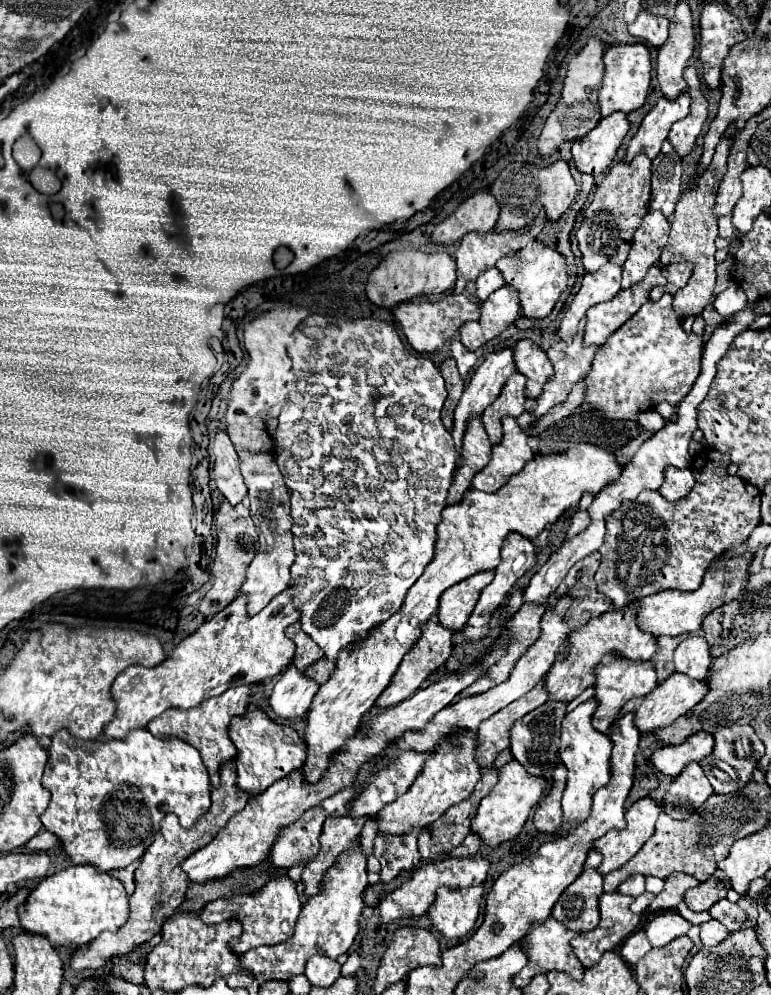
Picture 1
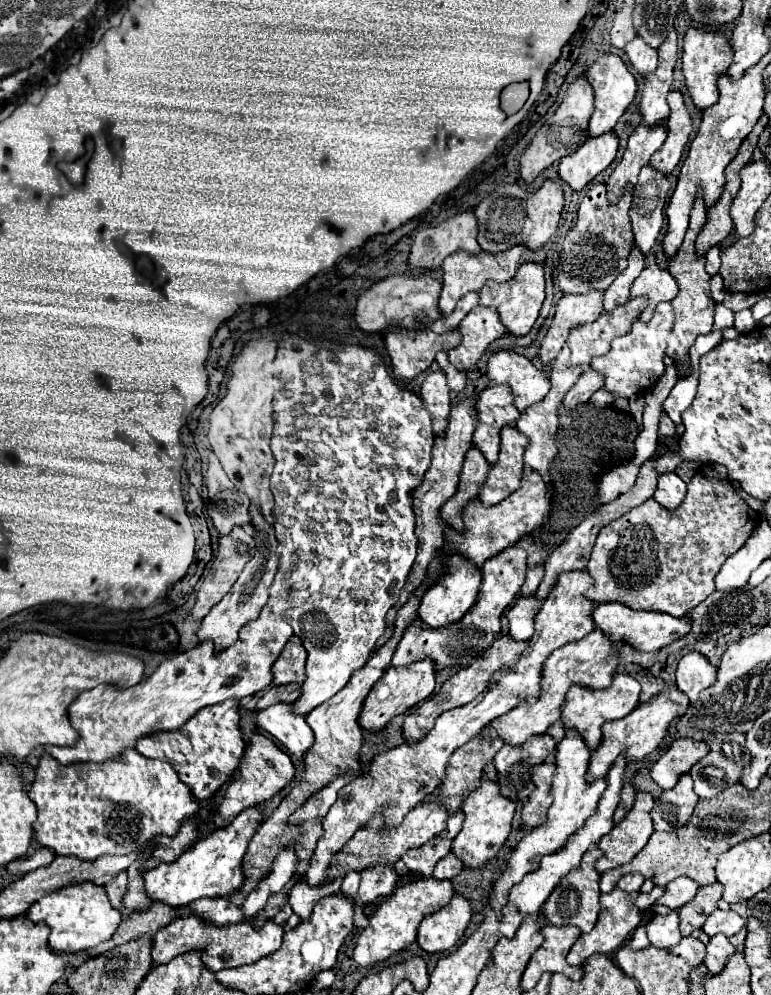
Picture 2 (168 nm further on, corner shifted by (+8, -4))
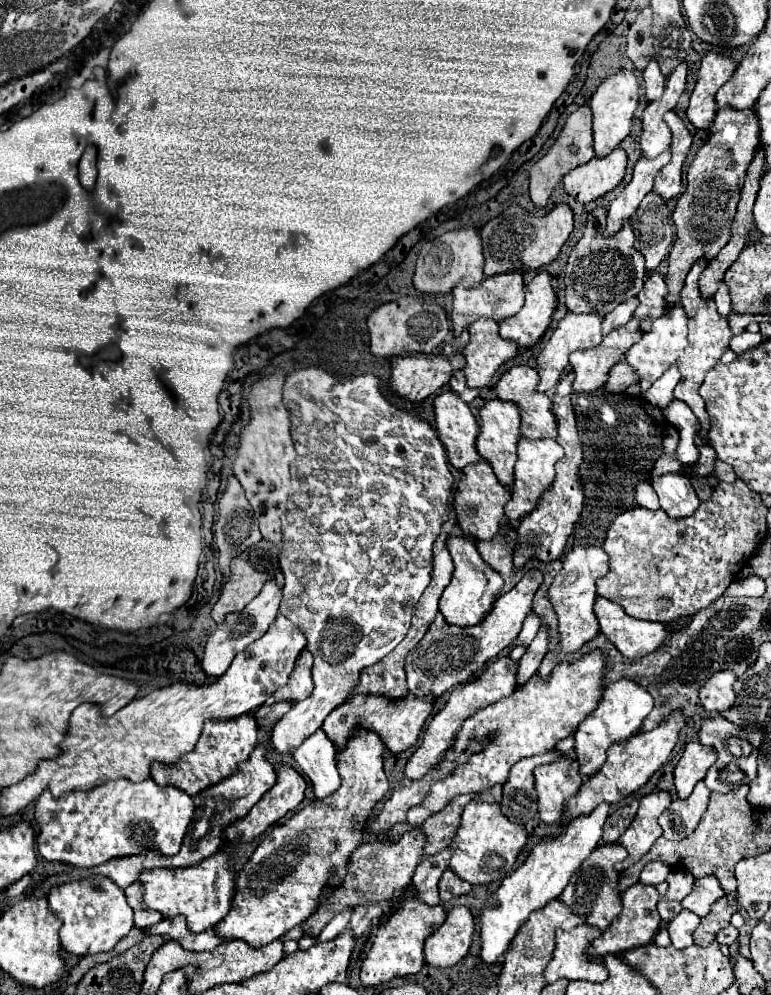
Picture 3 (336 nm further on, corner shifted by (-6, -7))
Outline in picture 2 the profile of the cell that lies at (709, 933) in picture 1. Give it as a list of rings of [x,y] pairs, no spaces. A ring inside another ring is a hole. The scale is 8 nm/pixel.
[[[716,934],[710,936],[708,944],[706,944],[706,958],[704,958],[704,966],[710,972],[716,972],[720,968],[724,968],[724,962],[728,960],[728,956],[734,952],[734,946],[728,942],[728,938],[724,934]]]

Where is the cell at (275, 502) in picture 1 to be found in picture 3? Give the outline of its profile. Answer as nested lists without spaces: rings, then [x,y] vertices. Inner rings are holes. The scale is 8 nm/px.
[[[268,581],[264,587],[262,587],[262,593],[250,603],[246,605],[246,609],[242,613],[234,613],[234,615],[228,615],[226,621],[218,627],[218,631],[214,631],[210,635],[210,639],[206,641],[206,647],[204,647],[204,657],[200,661],[200,667],[202,671],[208,675],[208,677],[220,677],[226,673],[226,669],[230,667],[234,655],[238,651],[244,651],[250,643],[254,643],[256,639],[260,639],[268,627],[274,623],[276,615],[278,615],[278,607],[280,607],[280,601],[282,601],[282,593],[280,593],[280,587],[276,585],[276,581]]]

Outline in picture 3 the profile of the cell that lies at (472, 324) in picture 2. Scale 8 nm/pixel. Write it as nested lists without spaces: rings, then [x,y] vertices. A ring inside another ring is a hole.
[[[486,317],[474,321],[468,331],[470,343],[464,349],[466,385],[474,389],[486,387],[492,381],[494,373],[500,369],[500,365],[516,357],[518,345],[514,345],[514,341],[502,339],[498,335],[498,323]]]

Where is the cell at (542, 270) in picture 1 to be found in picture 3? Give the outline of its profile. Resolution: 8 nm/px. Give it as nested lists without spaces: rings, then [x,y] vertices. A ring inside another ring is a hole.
[[[540,271],[526,287],[524,307],[514,317],[500,323],[500,337],[514,341],[520,347],[532,347],[550,327],[554,311],[556,291],[552,287],[552,277],[546,271]]]

